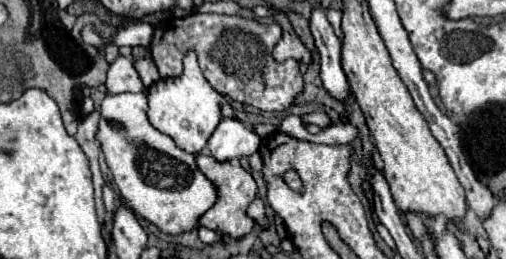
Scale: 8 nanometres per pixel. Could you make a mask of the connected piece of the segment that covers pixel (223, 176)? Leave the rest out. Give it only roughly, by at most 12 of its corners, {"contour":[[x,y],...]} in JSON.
{"contour":[[196,156],[218,190],[200,224],[242,238],[254,226],[256,198],[248,170],[230,160]]}

